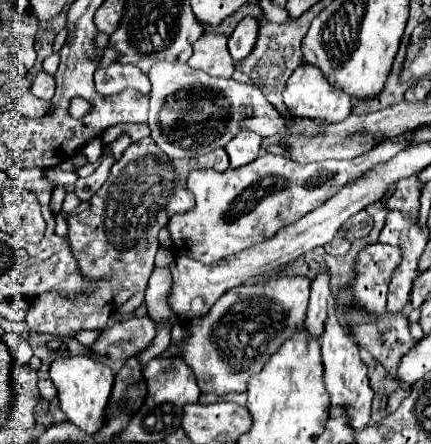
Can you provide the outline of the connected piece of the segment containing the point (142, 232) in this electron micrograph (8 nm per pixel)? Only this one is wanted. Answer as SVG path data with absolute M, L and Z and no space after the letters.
M150 137L134 141L124 151L122 159L112 165L110 177L94 193L90 207L68 219L68 241L78 261L78 271L86 281L86 295L72 301L60 297L58 291L42 293L32 303L26 317L30 331L56 337L74 337L80 329L102 331L110 311L118 309L136 291L146 289L154 269L154 255L160 245L158 231L166 227L170 215L188 211L194 205L194 199L186 189L188 173L198 167L224 171L228 165L224 149L214 149L212 153L194 159L170 159L166 153L158 151L158 145Z

